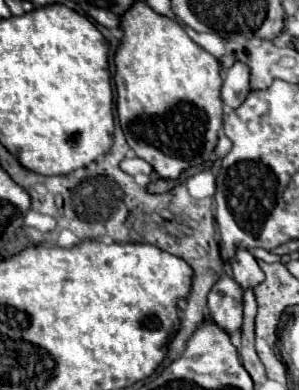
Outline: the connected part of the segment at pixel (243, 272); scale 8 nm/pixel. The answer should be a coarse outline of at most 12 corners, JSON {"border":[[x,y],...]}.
{"border":[[245,249],[231,259],[231,273],[243,289],[265,281],[257,259]]}

